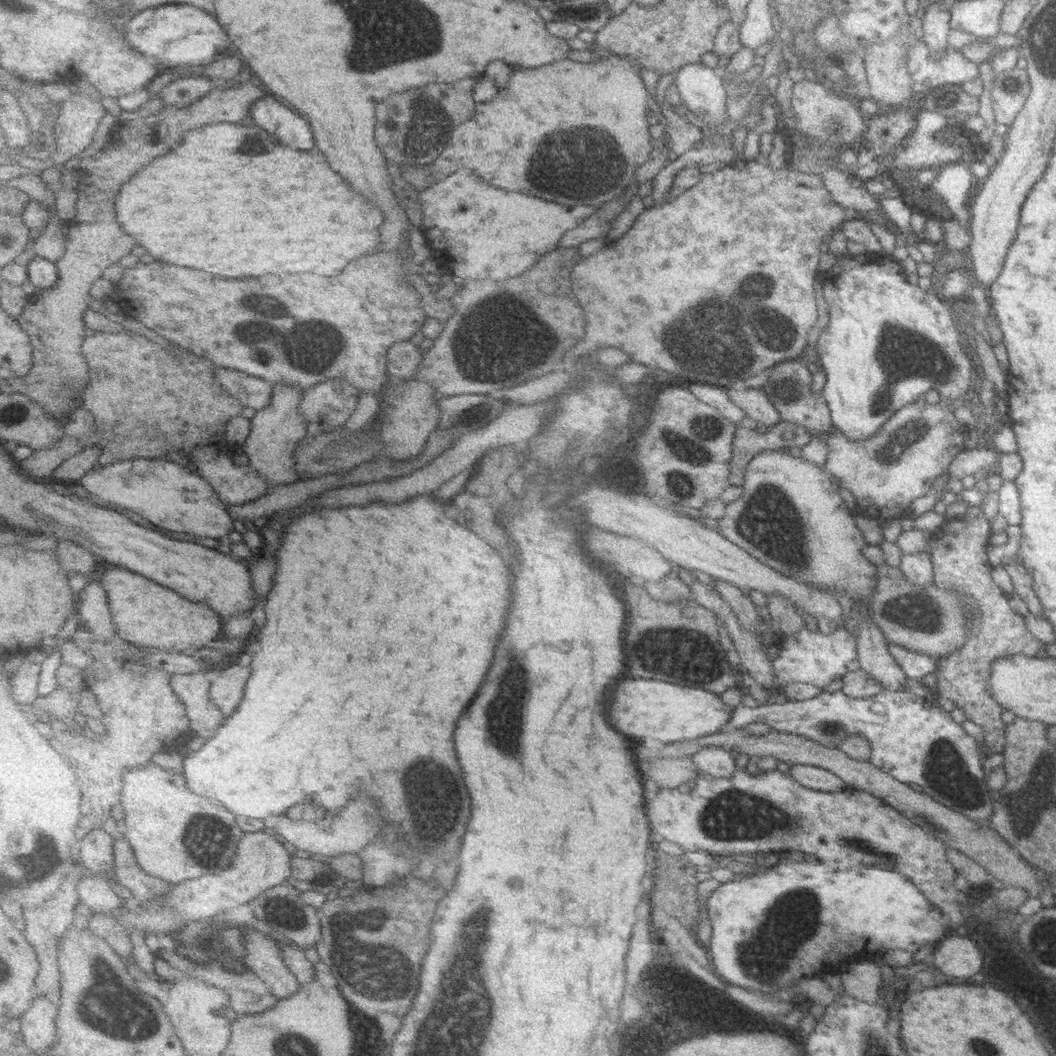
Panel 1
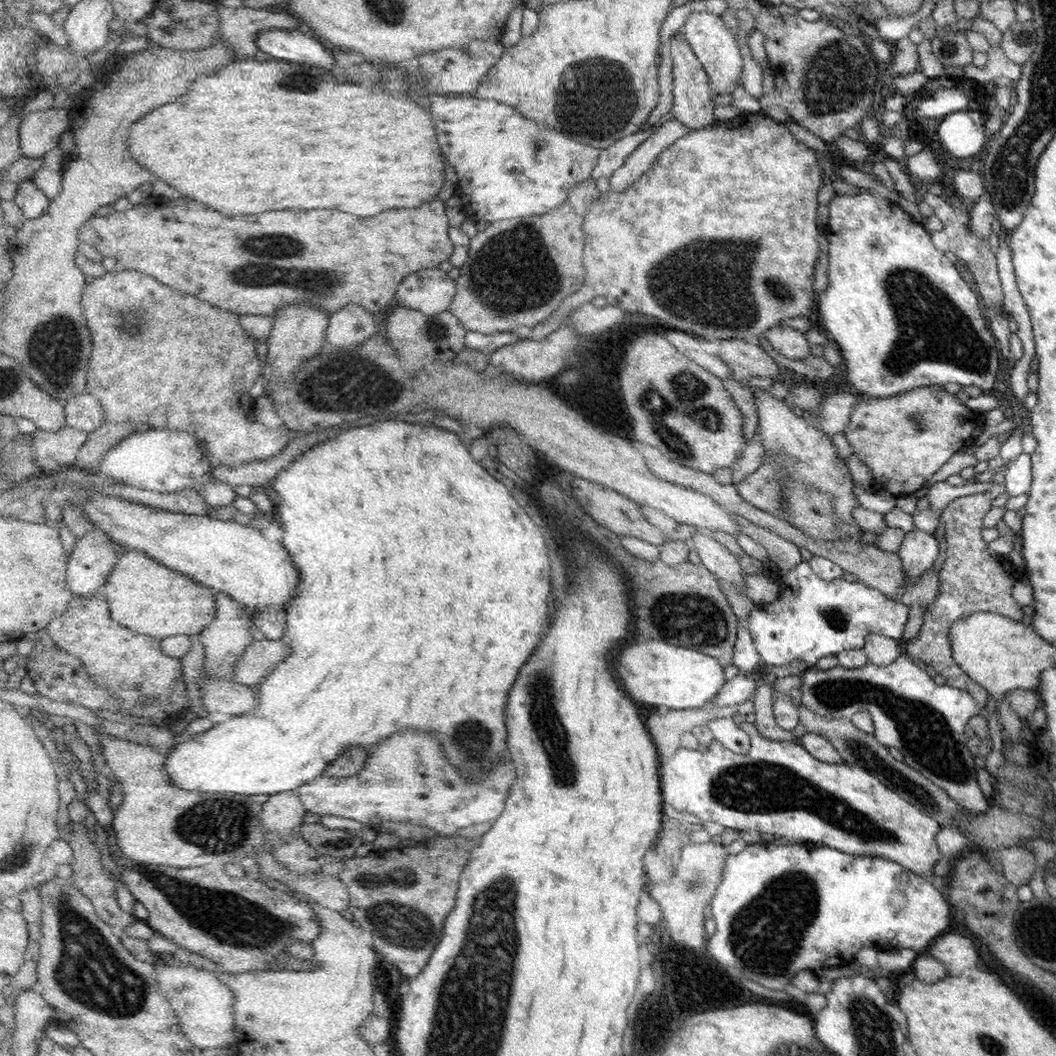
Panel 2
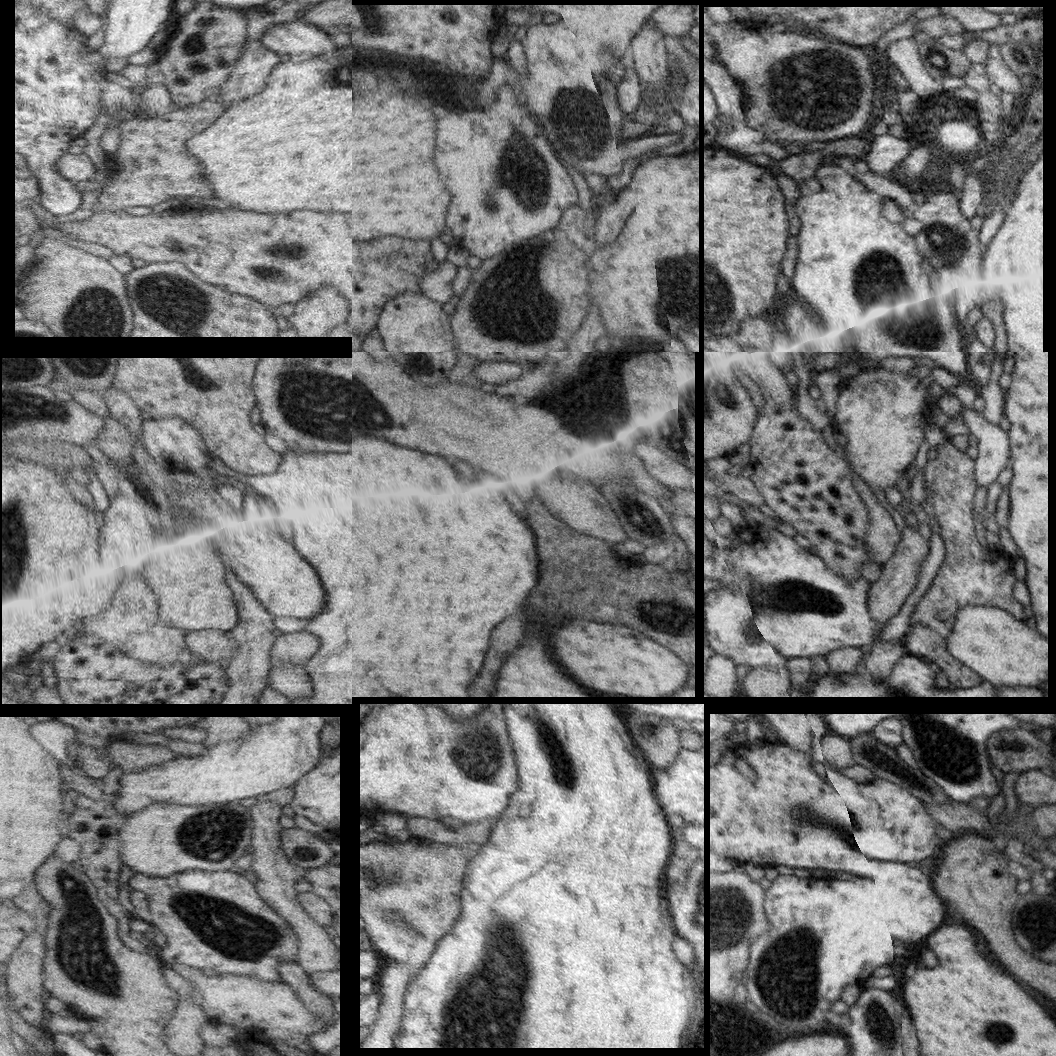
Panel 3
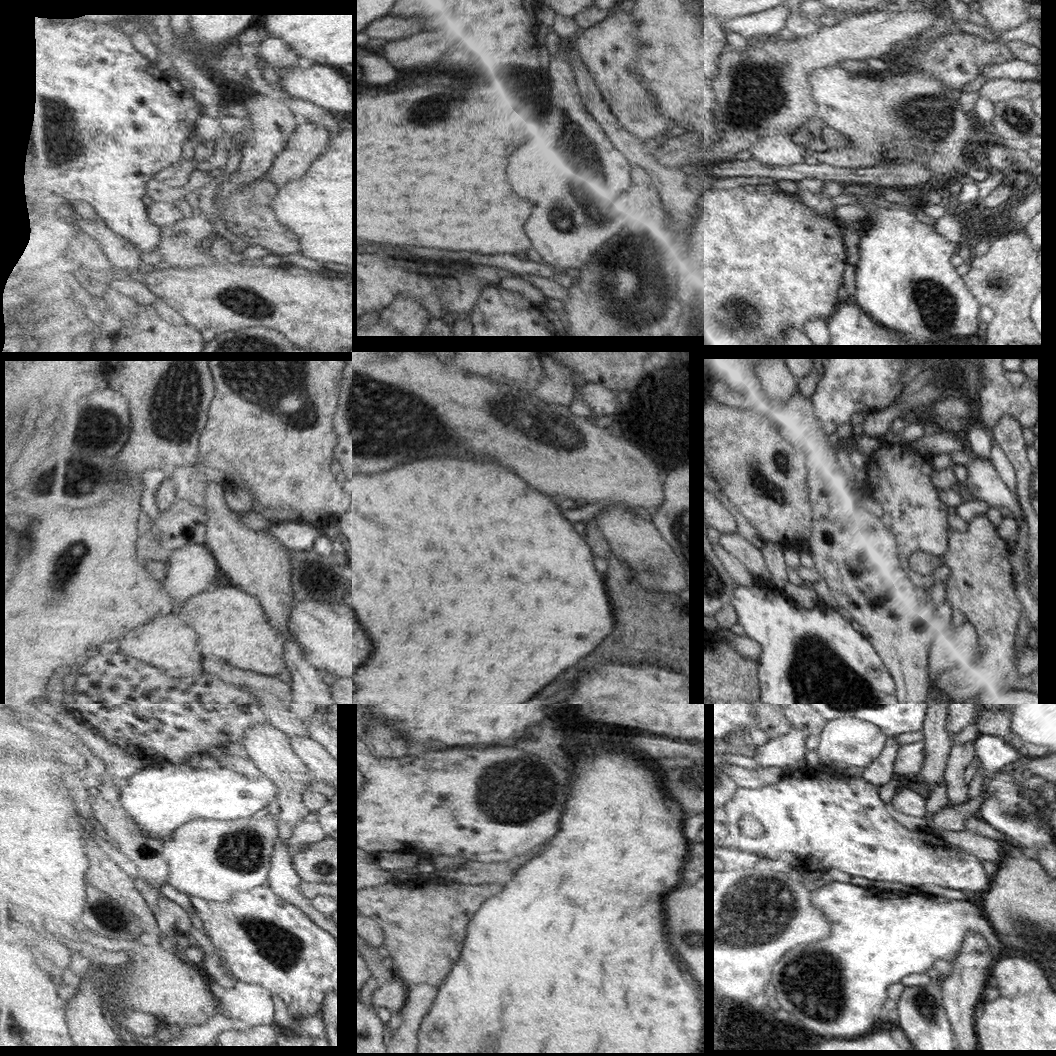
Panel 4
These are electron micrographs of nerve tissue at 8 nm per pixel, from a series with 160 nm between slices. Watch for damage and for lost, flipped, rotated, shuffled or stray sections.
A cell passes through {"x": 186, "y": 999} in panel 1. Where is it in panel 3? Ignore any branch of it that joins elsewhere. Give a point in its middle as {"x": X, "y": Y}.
{"x": 184, "y": 1040}

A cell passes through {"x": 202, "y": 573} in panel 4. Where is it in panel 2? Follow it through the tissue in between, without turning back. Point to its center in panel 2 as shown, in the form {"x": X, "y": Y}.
{"x": 95, "y": 555}

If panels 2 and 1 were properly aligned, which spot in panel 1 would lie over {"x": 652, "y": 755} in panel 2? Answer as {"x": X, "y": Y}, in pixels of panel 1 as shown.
{"x": 625, "y": 787}

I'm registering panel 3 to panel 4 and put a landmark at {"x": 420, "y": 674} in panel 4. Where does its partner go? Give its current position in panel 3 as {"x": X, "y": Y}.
{"x": 379, "y": 615}

